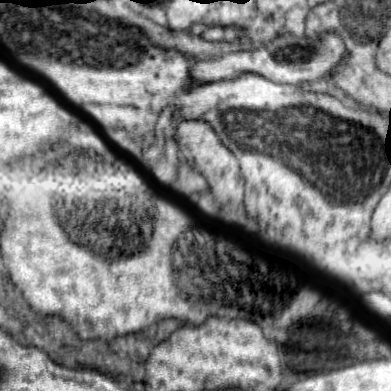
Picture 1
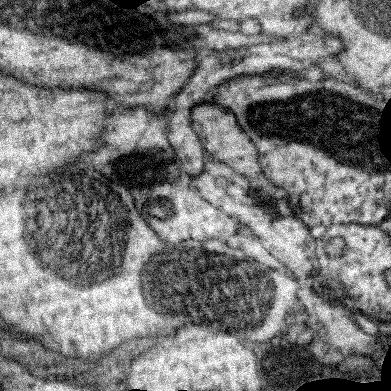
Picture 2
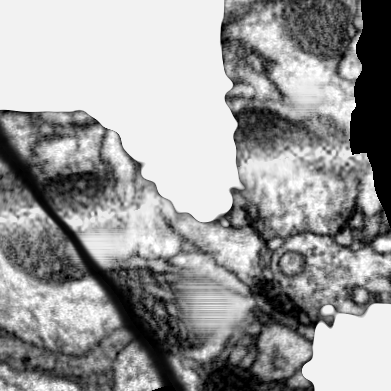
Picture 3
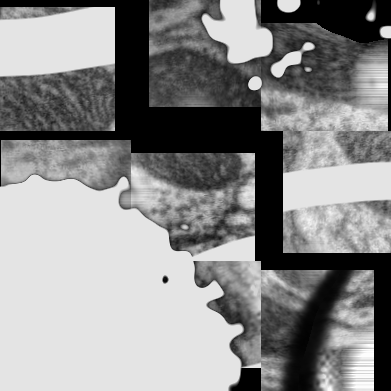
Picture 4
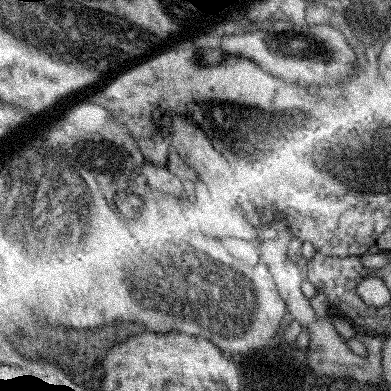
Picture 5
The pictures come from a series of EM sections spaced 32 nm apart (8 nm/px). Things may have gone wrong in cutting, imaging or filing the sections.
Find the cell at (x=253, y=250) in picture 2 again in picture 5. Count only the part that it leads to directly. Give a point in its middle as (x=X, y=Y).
(x=247, y=252)

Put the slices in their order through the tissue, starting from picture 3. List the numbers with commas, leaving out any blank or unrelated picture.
3, 2, 4, 1, 5

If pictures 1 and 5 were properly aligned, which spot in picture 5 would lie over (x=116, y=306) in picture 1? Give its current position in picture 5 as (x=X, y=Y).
(x=69, y=299)

